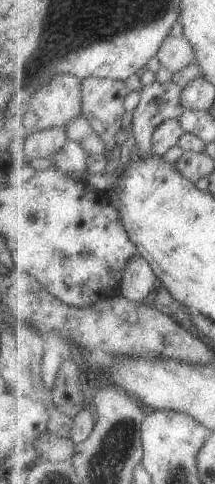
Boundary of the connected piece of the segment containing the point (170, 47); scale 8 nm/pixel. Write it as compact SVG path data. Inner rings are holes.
M168 36L168 39L162 44L158 57L163 63L163 67L172 72L179 72L192 62L196 61L196 50L192 42L184 37Z

